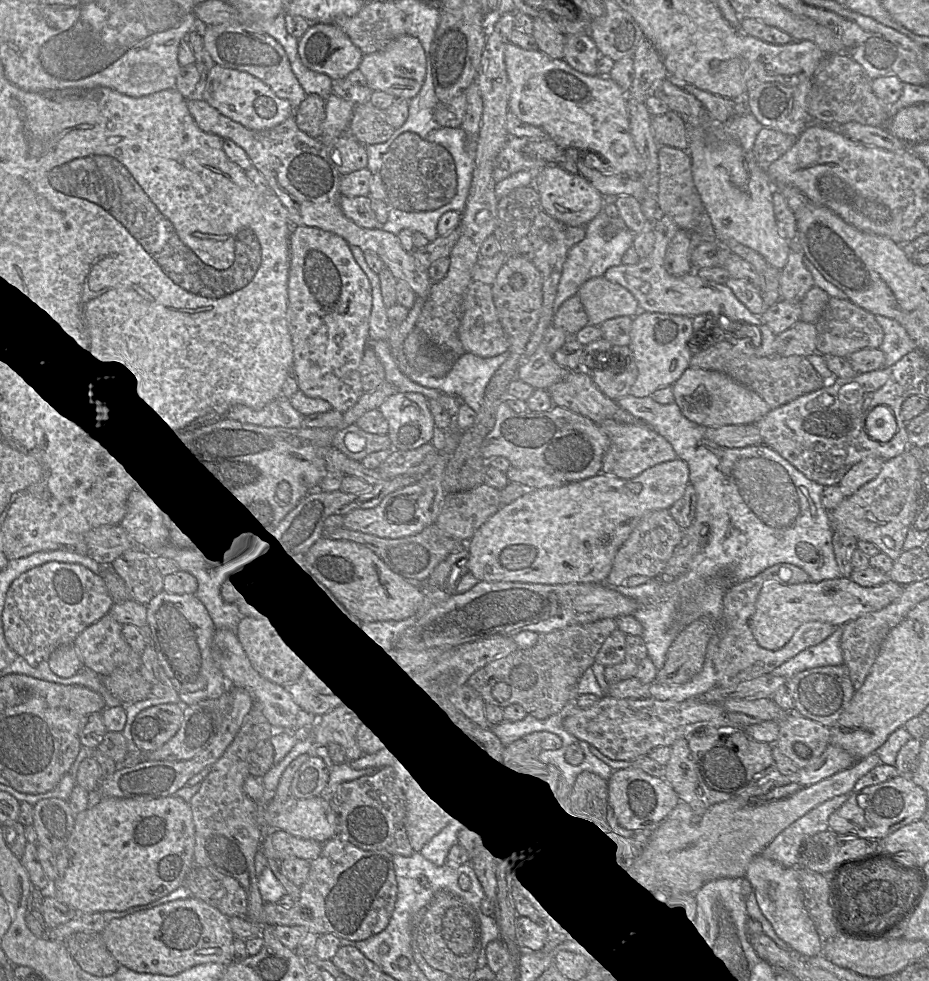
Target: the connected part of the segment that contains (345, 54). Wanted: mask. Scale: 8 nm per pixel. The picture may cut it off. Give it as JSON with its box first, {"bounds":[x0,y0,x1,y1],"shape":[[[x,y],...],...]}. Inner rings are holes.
{"bounds":[298,23,364,81],"shape":[[[312,23],[303,36],[298,39],[298,55],[305,67],[325,74],[334,81],[344,79],[350,72],[357,69],[364,54],[334,23]]]}

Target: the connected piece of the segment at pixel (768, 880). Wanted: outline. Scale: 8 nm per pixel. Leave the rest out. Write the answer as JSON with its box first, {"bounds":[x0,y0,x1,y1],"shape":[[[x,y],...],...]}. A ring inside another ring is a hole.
{"bounds":[744,855,822,957],"shape":[[[760,855],[749,863],[744,879],[751,884],[762,915],[780,939],[804,957],[822,953],[819,936],[804,903],[798,880],[798,867],[784,867]]]}

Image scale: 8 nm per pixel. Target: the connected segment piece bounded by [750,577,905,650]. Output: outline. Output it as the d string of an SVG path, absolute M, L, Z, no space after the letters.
M846 577L789 585L766 582L757 597L755 612L750 619L750 628L761 647L778 650L789 642L802 624L821 621L836 627L843 626L866 613L878 611L894 602L902 595L904 587L890 579L878 586L863 587Z

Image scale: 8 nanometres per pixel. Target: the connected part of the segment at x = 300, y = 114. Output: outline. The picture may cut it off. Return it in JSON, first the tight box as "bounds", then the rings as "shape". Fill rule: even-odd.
{"bounds":[293,94,326,139],"shape":[[[317,94],[307,95],[294,110],[293,116],[301,131],[312,138],[319,139],[326,116],[325,99]]]}

